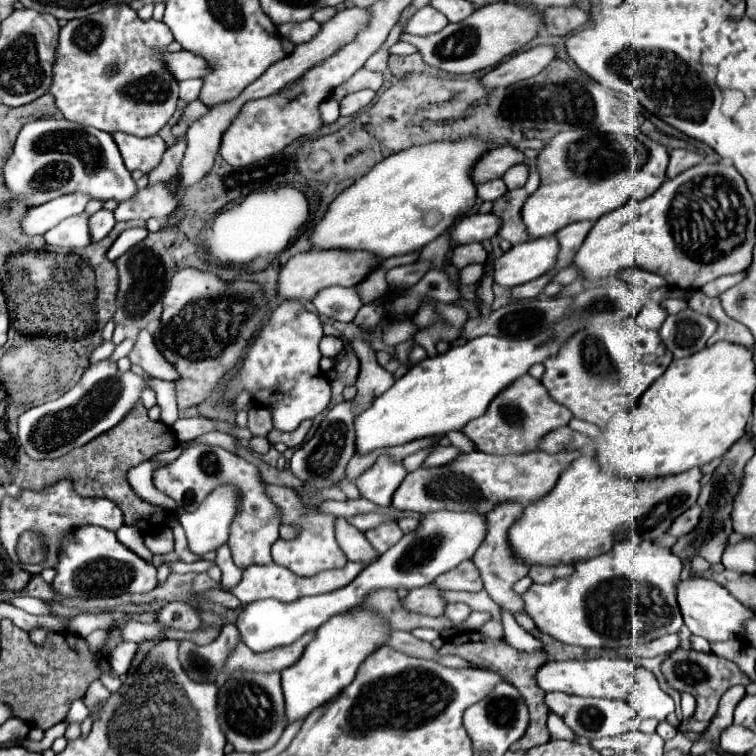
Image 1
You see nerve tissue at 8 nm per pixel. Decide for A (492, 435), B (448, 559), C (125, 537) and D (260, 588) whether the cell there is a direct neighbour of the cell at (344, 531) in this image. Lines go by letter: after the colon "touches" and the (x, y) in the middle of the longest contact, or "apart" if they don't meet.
A: apart
B: touches (372, 562)
C: apart
D: touches (355, 561)

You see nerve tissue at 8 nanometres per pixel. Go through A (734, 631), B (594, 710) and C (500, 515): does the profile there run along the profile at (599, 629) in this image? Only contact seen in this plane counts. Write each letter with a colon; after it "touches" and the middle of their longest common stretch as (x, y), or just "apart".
A: touches (677, 603)
B: apart
C: touches (522, 602)

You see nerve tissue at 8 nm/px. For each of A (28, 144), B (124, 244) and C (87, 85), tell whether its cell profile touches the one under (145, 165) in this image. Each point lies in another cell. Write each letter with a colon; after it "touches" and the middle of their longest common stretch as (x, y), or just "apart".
A: touches (120, 154)
B: apart
C: touches (134, 134)

